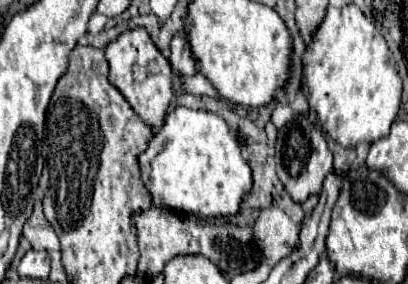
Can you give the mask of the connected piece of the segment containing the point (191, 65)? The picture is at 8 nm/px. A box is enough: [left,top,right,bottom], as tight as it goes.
[171,30,199,76]

